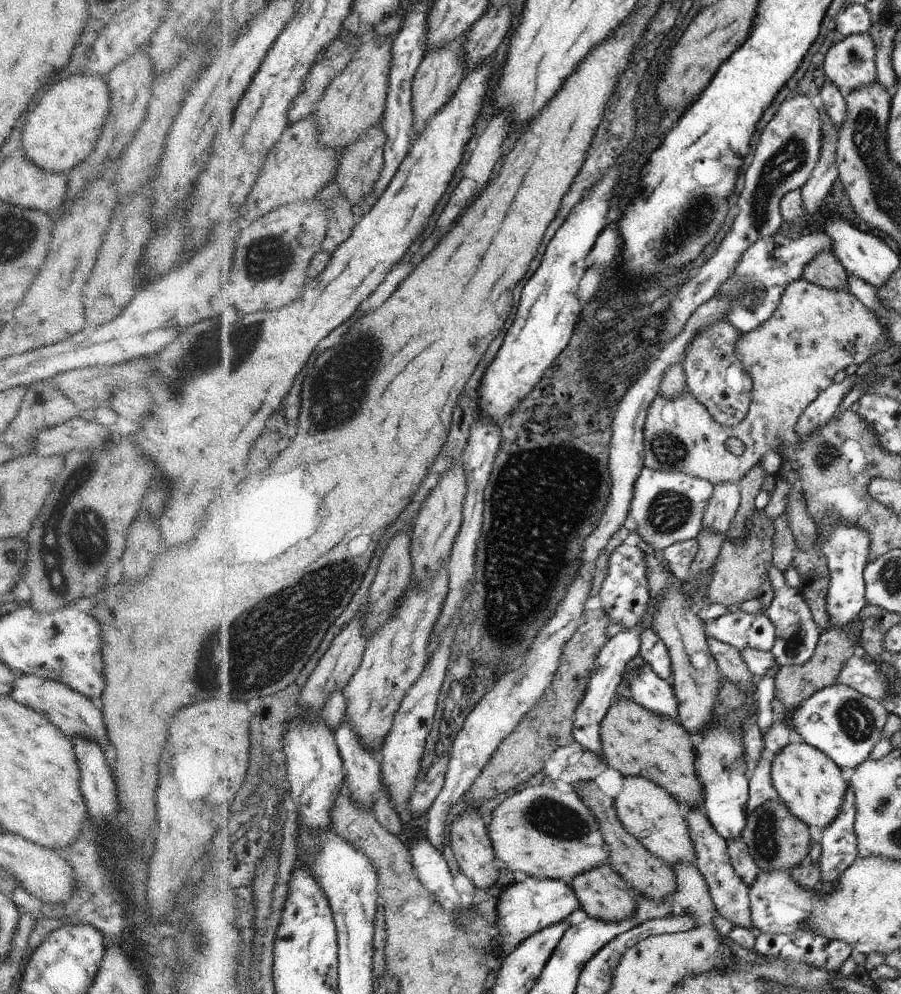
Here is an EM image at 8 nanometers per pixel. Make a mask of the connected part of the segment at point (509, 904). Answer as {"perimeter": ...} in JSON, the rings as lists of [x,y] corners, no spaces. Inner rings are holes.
{"perimeter":[[[527,877],[522,882],[511,882],[500,889],[494,913],[497,916],[496,922],[492,925],[493,933],[490,940],[490,952],[495,952],[501,957],[509,950],[520,946],[522,942],[547,929],[550,925],[558,924],[566,920],[574,910],[581,908],[579,898],[576,898],[575,890],[562,880],[538,880],[538,877]]]}

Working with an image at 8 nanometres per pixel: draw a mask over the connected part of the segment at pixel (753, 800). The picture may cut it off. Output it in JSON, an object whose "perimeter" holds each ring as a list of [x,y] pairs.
{"perimeter":[[[766,751],[762,758],[758,760],[756,766],[751,766],[749,780],[749,800],[747,810],[751,813],[756,810],[760,804],[778,796],[771,779],[771,755]]]}

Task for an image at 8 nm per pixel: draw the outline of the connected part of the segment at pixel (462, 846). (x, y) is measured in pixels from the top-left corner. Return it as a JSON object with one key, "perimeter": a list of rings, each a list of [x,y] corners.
{"perimeter":[[[468,808],[454,820],[451,824],[451,847],[460,869],[470,880],[472,880],[476,889],[489,890],[495,889],[496,878],[498,878],[499,869],[494,866],[494,850],[490,842],[489,832],[484,823],[479,808]]]}

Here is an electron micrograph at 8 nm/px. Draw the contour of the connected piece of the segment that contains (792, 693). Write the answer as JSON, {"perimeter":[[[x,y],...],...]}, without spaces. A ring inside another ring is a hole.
{"perimeter":[[[859,617],[852,625],[838,629],[830,629],[819,636],[814,655],[801,666],[780,667],[776,674],[775,693],[778,701],[790,711],[798,709],[808,698],[820,690],[838,683],[839,675],[846,660],[855,655],[855,647],[862,637],[863,620]]]}

